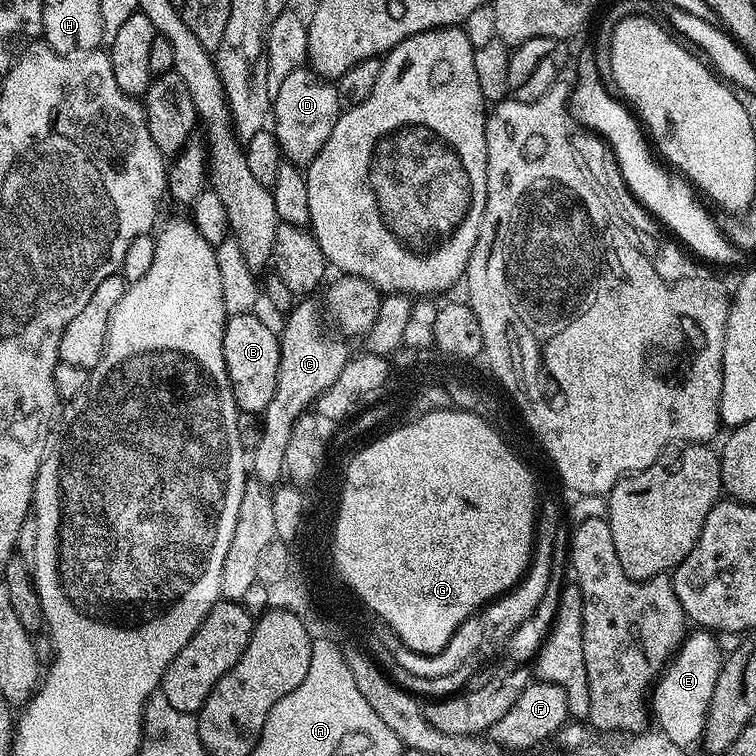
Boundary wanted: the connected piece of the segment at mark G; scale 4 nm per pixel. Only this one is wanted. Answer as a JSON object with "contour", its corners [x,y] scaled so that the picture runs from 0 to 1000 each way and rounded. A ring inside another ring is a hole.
{"contour":[[[581,540],[549,553],[552,556],[545,556],[530,566],[520,565],[499,575],[467,602],[463,623],[454,628],[455,644],[448,647],[454,671],[448,676],[450,704],[444,704],[444,741],[450,741],[450,757],[455,757],[455,762],[460,762],[460,772],[466,772],[464,787],[492,799],[492,808],[496,811],[508,810],[508,815],[513,815],[516,821],[513,829],[544,862],[571,868],[587,858],[601,833],[606,833],[606,828],[611,828],[616,817],[635,808],[642,799],[651,798],[657,788],[677,782],[693,766],[706,729],[712,660],[709,661],[709,640],[704,636],[702,622],[683,604],[681,595],[651,567],[652,562],[639,550],[610,540]]]}

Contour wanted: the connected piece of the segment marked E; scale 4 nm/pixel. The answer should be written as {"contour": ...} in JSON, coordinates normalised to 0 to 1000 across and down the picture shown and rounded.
{"contour":[[[915,833],[894,858],[894,866],[878,880],[861,917],[860,947],[866,962],[892,981],[892,987],[910,992],[929,974],[929,954],[937,944],[937,930],[950,902],[958,862],[948,843],[935,833]]]}

